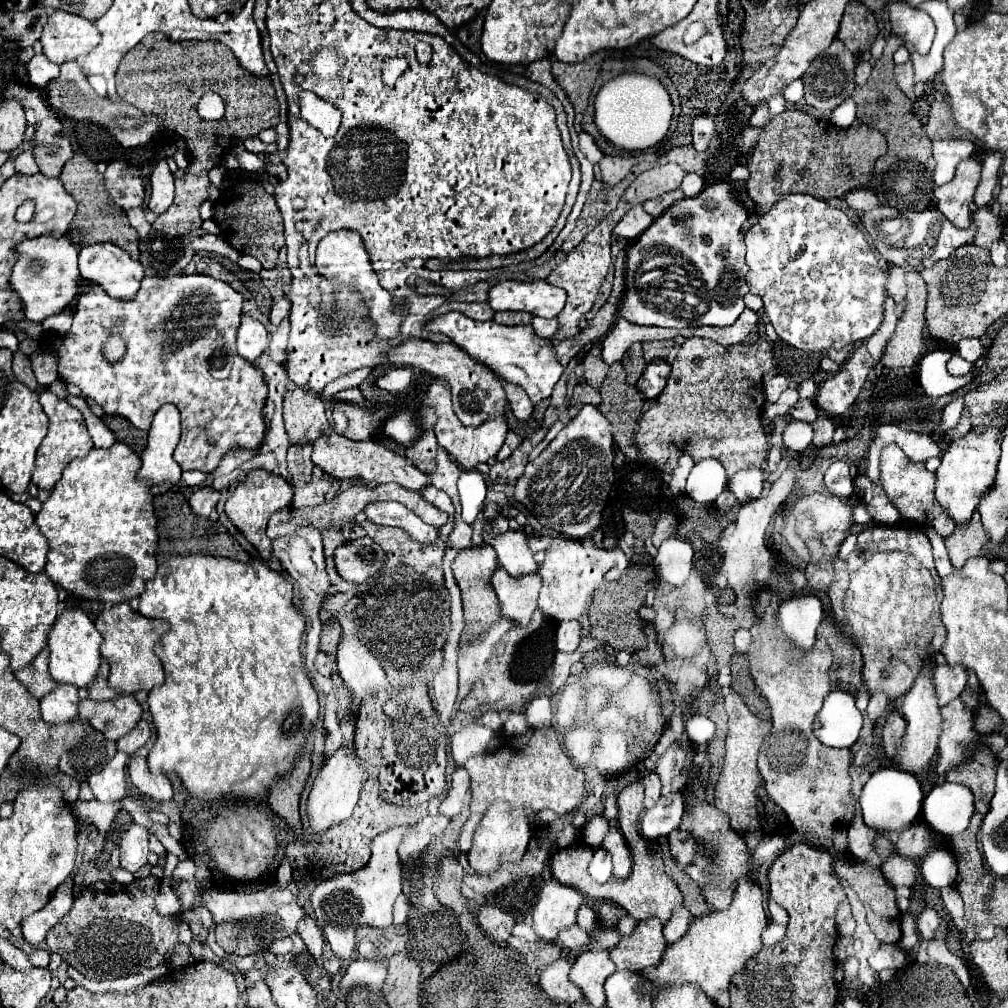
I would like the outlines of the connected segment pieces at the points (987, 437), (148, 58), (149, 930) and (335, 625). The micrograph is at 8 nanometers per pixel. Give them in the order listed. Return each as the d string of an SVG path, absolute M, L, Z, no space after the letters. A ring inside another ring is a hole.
M993 418L991 422L981 422L963 438L951 442L941 458L941 466L937 468L937 482L935 482L935 498L947 516L957 524L969 524L977 504L981 502L983 494L991 488L995 474L997 474L997 460L999 460L999 430L1007 424L1007 420Z
M161 34L145 36L133 52L125 54L115 76L119 96L143 112L161 116L171 132L185 138L191 152L187 174L175 180L175 200L165 214L157 216L153 230L181 236L199 228L203 222L199 216L199 204L207 198L205 190L209 186L207 172L223 160L237 140L257 136L261 130L273 128L279 120L279 104L271 80L257 78L243 70L233 52L221 42L173 42ZM209 90L225 100L225 118L221 120L203 120L197 114L197 102Z
M155 876L133 880L127 886L95 882L75 898L69 916L49 932L45 942L51 952L59 954L69 966L93 980L125 978L145 968L155 968L167 960L167 954L179 942L173 920L155 912L153 898L157 892L159 880Z
M321 610L321 622L323 622L323 632L321 632L321 644L319 650L327 652L331 656L331 660L335 658L335 648L339 644L341 638L341 626L339 622L325 610Z

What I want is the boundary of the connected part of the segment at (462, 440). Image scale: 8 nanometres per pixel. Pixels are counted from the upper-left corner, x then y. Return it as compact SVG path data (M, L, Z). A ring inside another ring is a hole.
M433 380L433 384L429 386L429 394L427 394L427 402L435 408L437 412L437 422L435 422L435 434L437 434L437 442L441 448L445 448L453 460L457 464L461 464L463 468L475 468L477 464L481 462L487 462L489 458L493 458L499 448L503 446L505 442L505 434L507 434L507 422L503 418L497 418L497 420L489 420L477 428L469 428L469 426L463 426L455 412L451 410L451 392L449 388L445 388L445 384L441 380Z

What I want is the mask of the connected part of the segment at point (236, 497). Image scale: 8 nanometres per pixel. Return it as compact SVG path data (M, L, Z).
M253 470L247 476L247 480L241 482L225 502L225 514L245 534L245 538L259 550L263 560L269 560L269 538L265 534L267 522L273 512L279 512L285 506L289 506L291 498L293 498L293 488L283 476L277 476L267 470Z

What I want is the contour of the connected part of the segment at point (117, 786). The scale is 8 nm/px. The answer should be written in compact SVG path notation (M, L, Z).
M117 752L111 762L99 772L89 778L91 792L95 794L95 800L99 802L117 802L125 798L127 794L127 782L125 782L125 766L129 756L123 752Z

